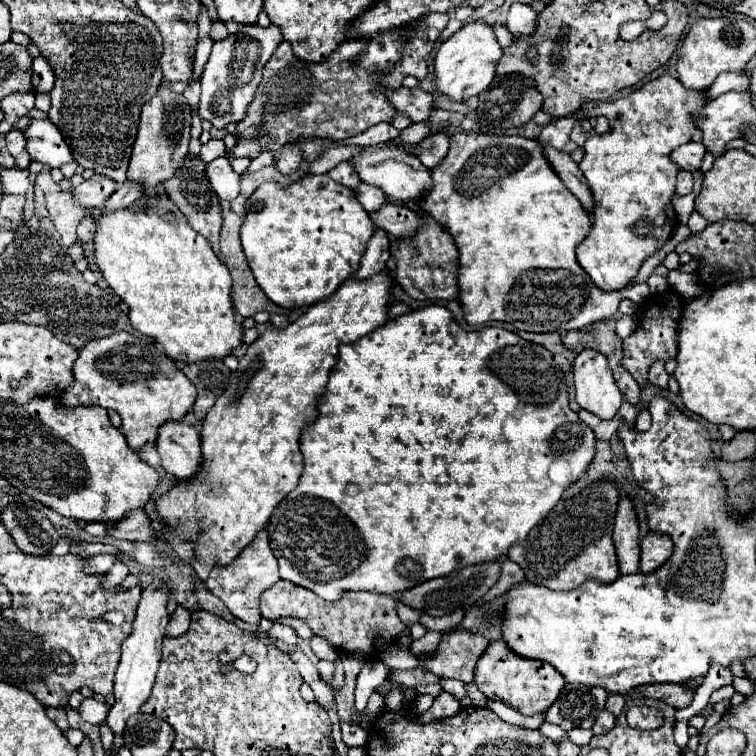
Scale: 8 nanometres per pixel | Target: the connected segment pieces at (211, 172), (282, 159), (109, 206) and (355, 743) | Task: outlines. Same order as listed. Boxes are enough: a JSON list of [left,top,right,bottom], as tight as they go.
[[206,157,240,201],[276,143,302,173],[104,181,144,213],[340,723,366,747]]

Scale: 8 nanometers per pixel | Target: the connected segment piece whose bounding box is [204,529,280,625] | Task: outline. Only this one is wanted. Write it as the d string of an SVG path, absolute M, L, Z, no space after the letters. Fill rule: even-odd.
M262 529L256 539L230 563L230 565L216 565L212 571L210 571L210 577L206 579L206 589L212 591L216 597L222 599L222 603L230 609L230 613L246 623L252 623L252 625L258 625L262 615L260 615L260 609L258 609L258 601L262 597L262 593L278 583L280 575L278 575L278 561L268 545L268 537L266 537L266 529Z

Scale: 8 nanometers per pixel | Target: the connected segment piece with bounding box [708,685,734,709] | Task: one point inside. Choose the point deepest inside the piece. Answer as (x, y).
(723, 693)

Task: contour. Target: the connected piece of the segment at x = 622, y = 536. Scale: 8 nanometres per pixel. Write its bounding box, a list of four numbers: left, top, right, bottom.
[614,499,640,575]

